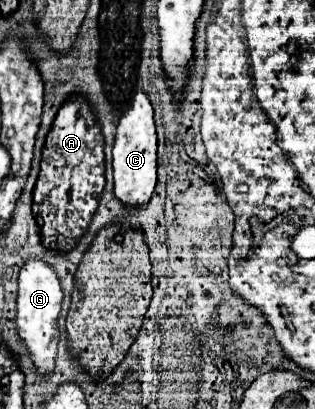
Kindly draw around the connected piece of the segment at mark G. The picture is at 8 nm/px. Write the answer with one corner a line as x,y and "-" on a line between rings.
30,257
18,277
18,315
16,315
16,327
18,335
24,339
26,347
30,349
32,361
40,373
52,373
54,371
54,357
56,357
56,345
60,339
58,331
58,315
62,307
62,287
60,279
52,265
48,265
44,259

